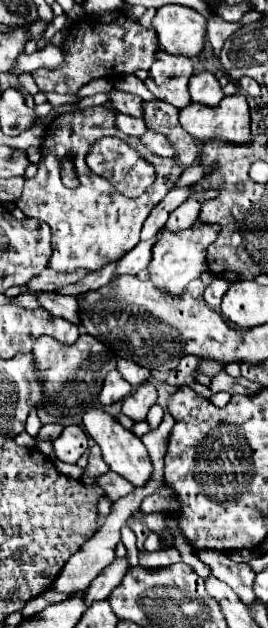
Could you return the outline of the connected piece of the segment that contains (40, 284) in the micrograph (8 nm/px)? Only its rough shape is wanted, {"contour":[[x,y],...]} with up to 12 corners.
{"contour":[[46,267],[26,287],[30,291],[60,289],[76,283],[88,271],[58,273]]}

